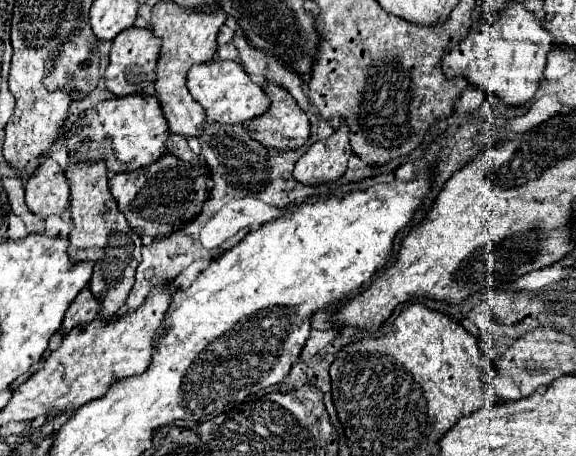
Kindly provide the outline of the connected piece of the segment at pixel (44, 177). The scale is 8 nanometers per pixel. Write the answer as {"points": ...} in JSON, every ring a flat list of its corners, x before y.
{"points":[[48,156,38,172,26,180,26,204,42,220,68,208,68,182,62,168]]}

